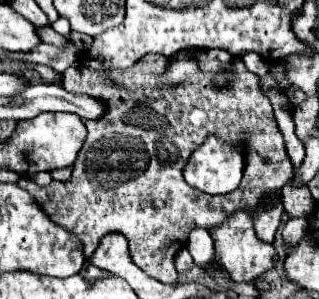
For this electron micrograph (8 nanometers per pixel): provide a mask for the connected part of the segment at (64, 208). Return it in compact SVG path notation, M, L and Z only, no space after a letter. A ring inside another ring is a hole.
M202 49L196 51L196 57L200 59L200 65L204 67L204 75L200 79L186 79L180 83L180 87L160 87L152 75L156 71L164 71L164 63L168 63L168 57L164 55L144 55L134 67L128 71L88 71L88 67L72 65L68 71L64 71L62 85L78 95L90 95L94 99L100 99L104 105L104 115L98 119L82 119L82 123L88 129L88 137L74 161L74 171L70 181L52 181L48 187L36 185L32 179L18 179L18 185L36 199L36 203L42 207L42 211L52 219L52 223L64 227L72 235L76 235L82 243L84 257L90 259L94 249L98 247L98 239L106 233L122 233L126 239L130 239L130 255L134 263L150 277L162 281L162 283L176 283L178 275L174 275L174 253L180 251L186 245L188 233L196 227L212 229L222 225L232 213L250 211L254 219L254 231L256 235L272 243L274 233L280 225L280 213L284 211L282 203L266 205L266 197L274 195L282 189L282 185L292 177L292 163L288 159L288 153L284 153L284 139L274 119L274 109L270 105L270 99L260 93L260 81L254 73L250 73L240 59L234 59L228 51L222 49ZM232 65L232 79L226 89L216 89L212 79L212 71L226 69ZM206 137L218 137L226 143L240 143L244 147L244 177L238 189L234 189L228 195L206 195L196 187L190 187L182 175L184 165L188 163L190 155L206 141Z

